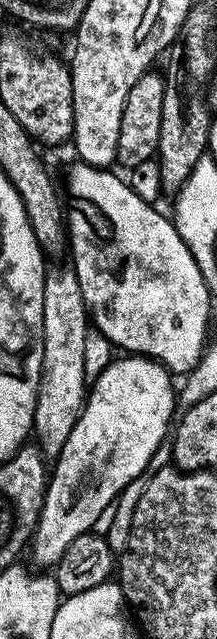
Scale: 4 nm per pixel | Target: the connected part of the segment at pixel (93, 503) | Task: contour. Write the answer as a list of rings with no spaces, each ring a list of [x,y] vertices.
[[[118,357],[107,364],[89,387],[82,415],[68,440],[64,440],[64,448],[53,459],[38,525],[28,546],[38,562],[58,563],[76,536],[91,533],[104,508],[117,503],[118,493],[147,473],[146,465],[161,448],[162,441],[167,441],[175,417],[170,371],[153,358]]]

